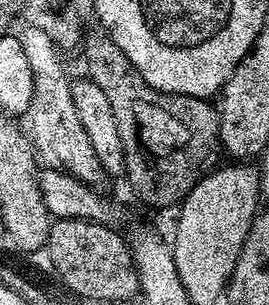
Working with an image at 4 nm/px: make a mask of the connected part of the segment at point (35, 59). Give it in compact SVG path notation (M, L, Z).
M42 27L22 30L18 40L22 43L22 51L26 51L34 79L34 95L27 116L32 117L30 140L39 160L49 169L62 169L80 181L96 183L102 177L102 170L98 155L94 155L94 147L90 147L90 139L86 139L86 127L82 127L82 119L78 119L72 98L73 78L68 77L68 69L60 58L61 50Z

